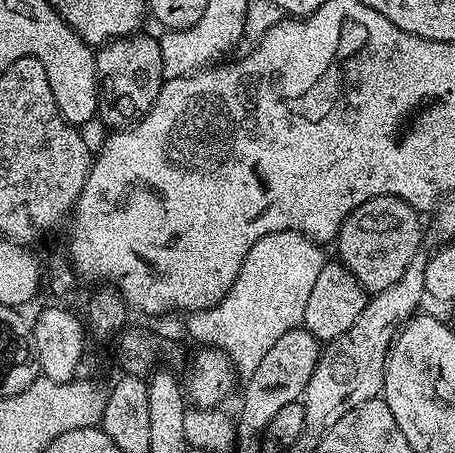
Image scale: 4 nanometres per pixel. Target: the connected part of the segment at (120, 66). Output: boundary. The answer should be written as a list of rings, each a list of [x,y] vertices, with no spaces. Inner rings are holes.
[[[146,32],[129,34],[127,38],[107,42],[97,51],[96,57],[96,83],[102,89],[98,94],[97,117],[107,128],[133,126],[152,108],[164,81],[161,41],[157,37],[149,38]]]

